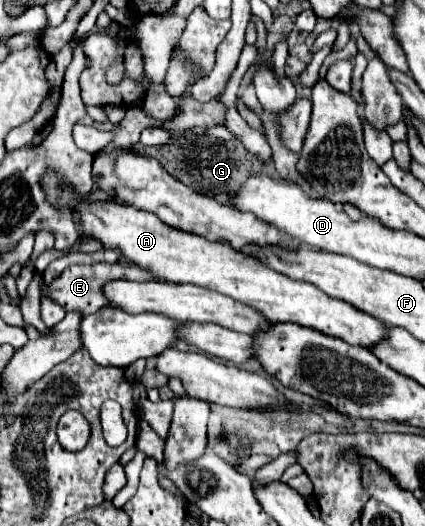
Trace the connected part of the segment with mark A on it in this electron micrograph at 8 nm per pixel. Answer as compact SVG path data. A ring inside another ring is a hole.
M79 200L73 216L81 220L89 238L99 240L105 248L121 250L123 258L137 264L139 268L151 270L165 282L195 284L221 292L253 306L255 310L261 310L261 314L265 314L275 324L293 322L313 328L321 334L341 338L353 346L363 346L371 350L387 338L385 322L357 310L349 302L331 298L313 284L291 280L289 276L275 272L261 260L251 258L243 252L235 252L225 242L209 242L205 238L197 238L197 234L173 230L171 226L165 226L155 214L141 212L133 206L119 206L115 202L87 204L85 200Z

